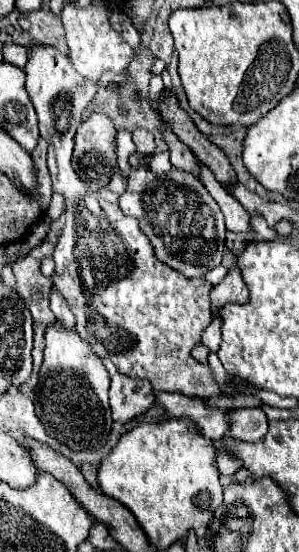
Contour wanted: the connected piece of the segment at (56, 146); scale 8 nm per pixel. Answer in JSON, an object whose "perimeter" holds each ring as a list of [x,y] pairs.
{"perimeter":[[[32,46],[30,60],[24,72],[26,90],[40,122],[40,136],[48,142],[48,168],[52,176],[52,190],[62,194],[66,204],[66,224],[54,248],[56,270],[52,274],[52,282],[68,300],[68,306],[76,316],[76,330],[86,342],[90,342],[92,350],[100,358],[110,358],[116,364],[118,372],[132,378],[150,380],[156,392],[178,390],[202,398],[216,396],[218,384],[214,382],[208,364],[200,364],[190,356],[190,350],[202,340],[204,330],[212,322],[210,282],[206,282],[204,278],[186,278],[168,264],[160,262],[154,256],[150,240],[138,230],[138,220],[122,214],[118,204],[110,204],[104,198],[90,198],[90,188],[72,168],[74,134],[86,114],[88,102],[92,100],[96,86],[74,70],[68,56],[60,54],[50,46]]]}

